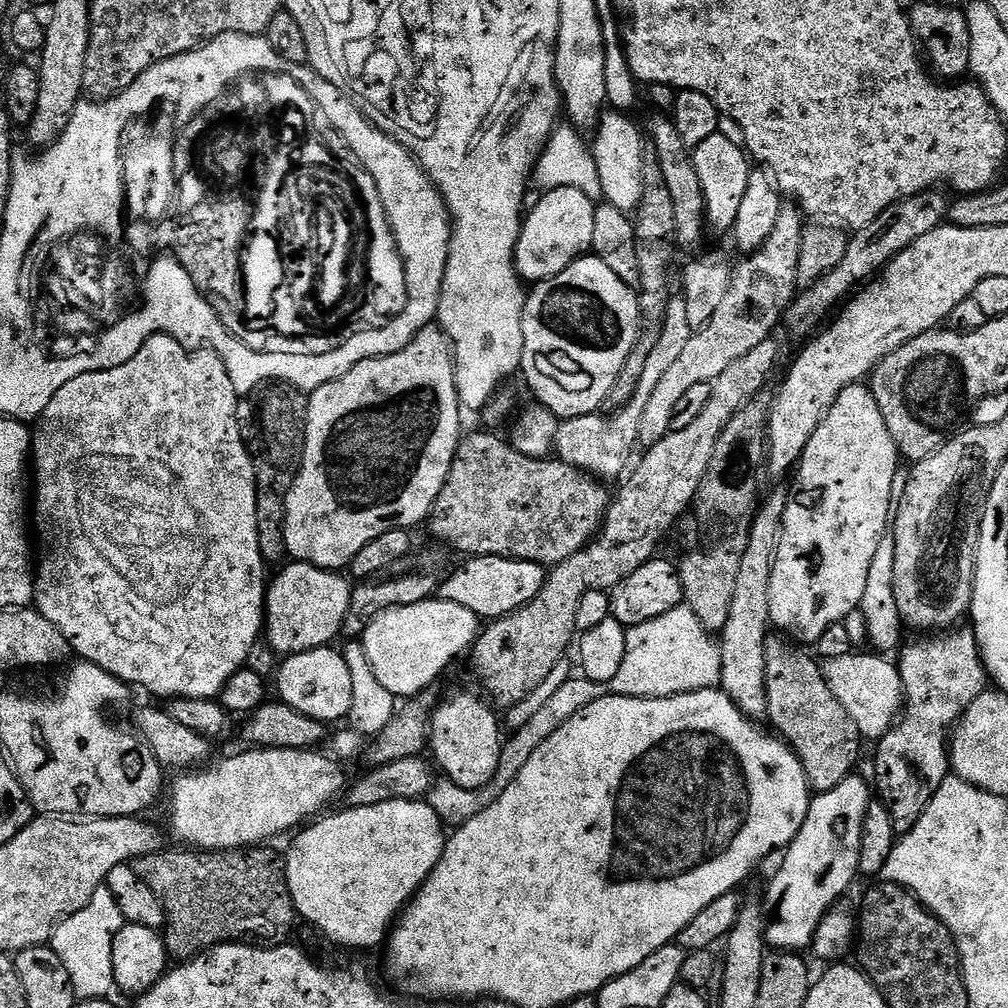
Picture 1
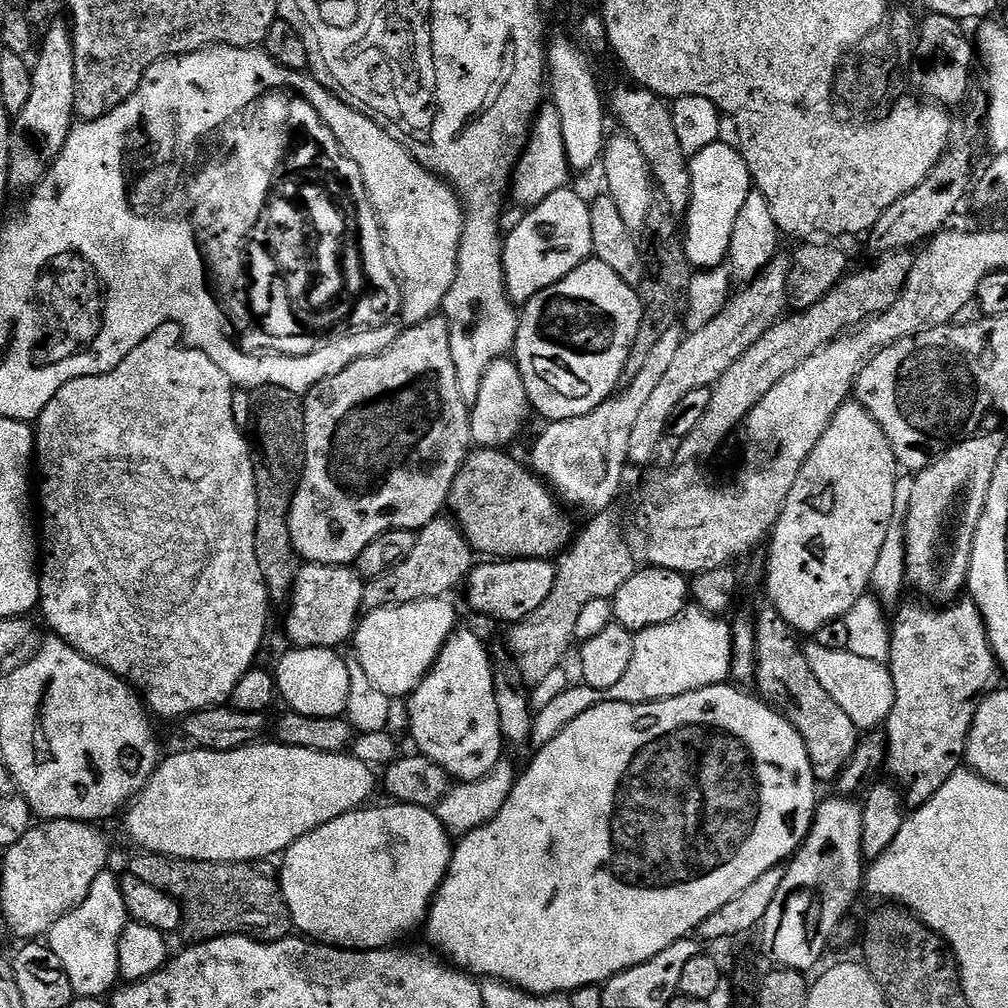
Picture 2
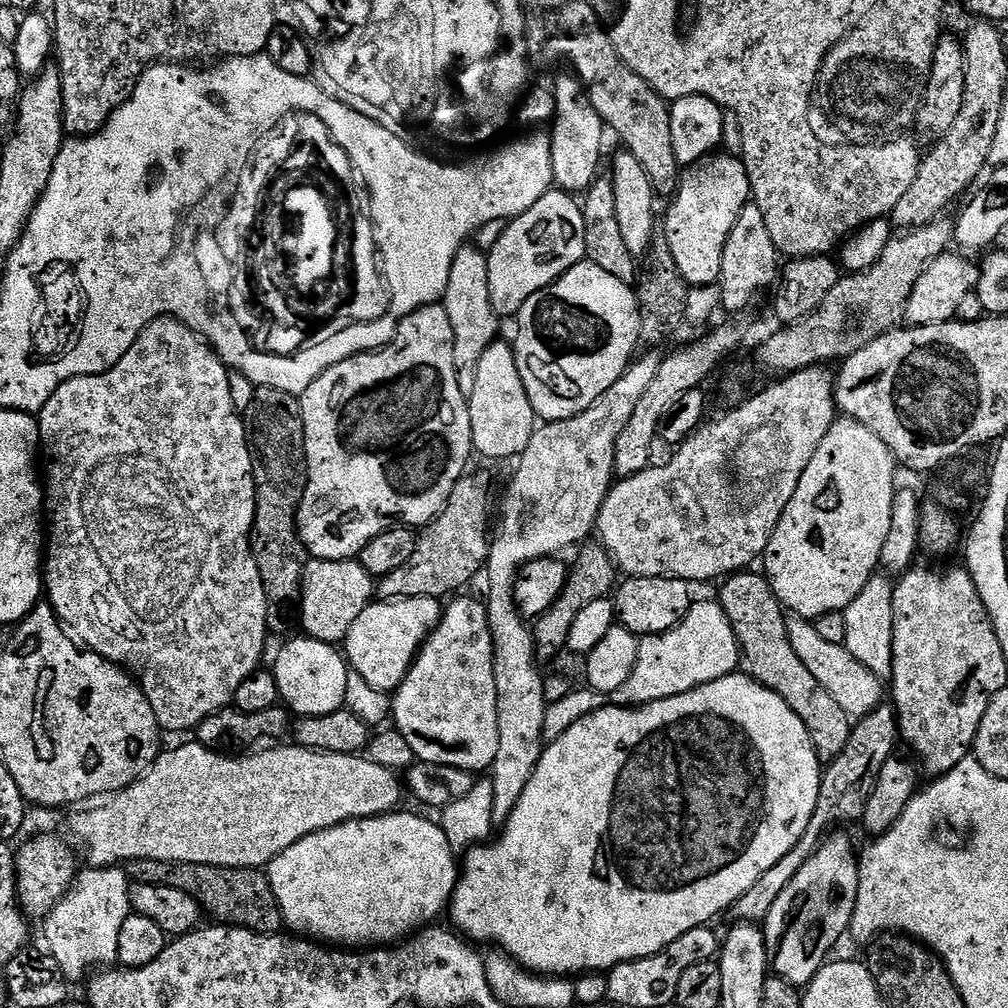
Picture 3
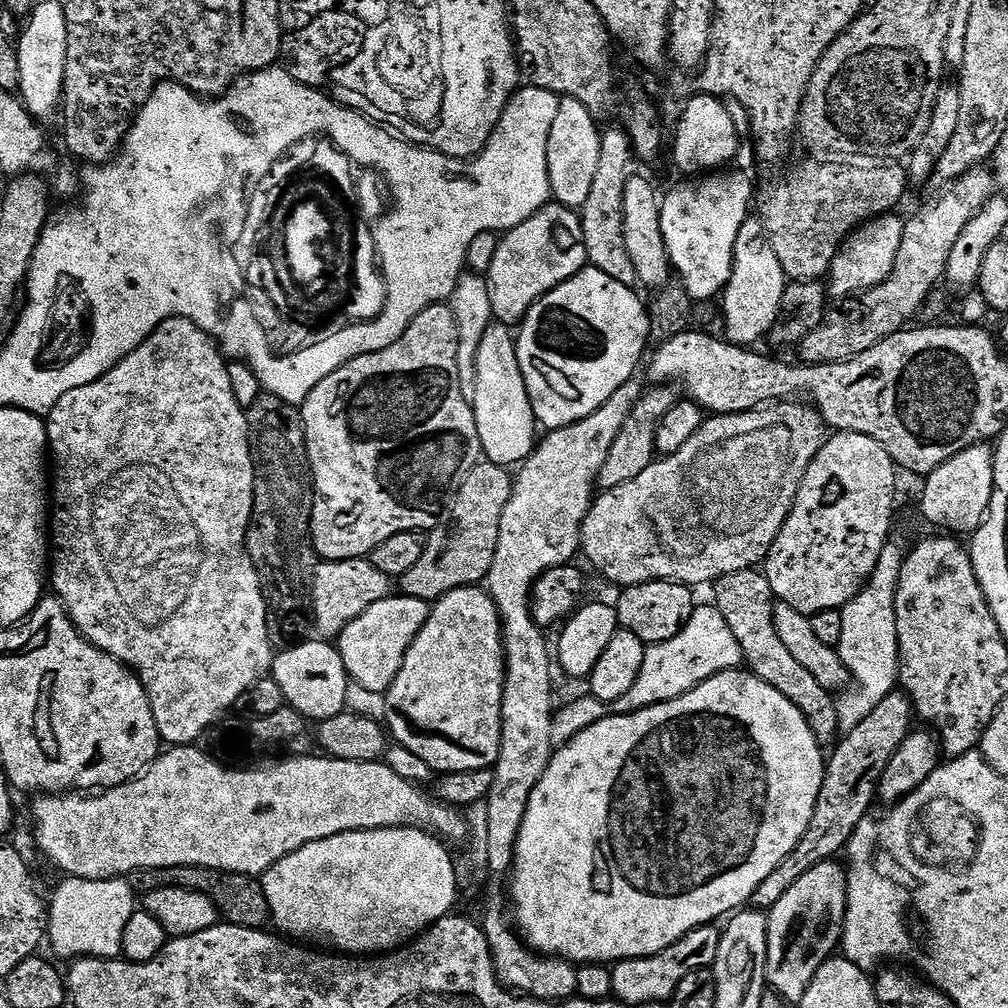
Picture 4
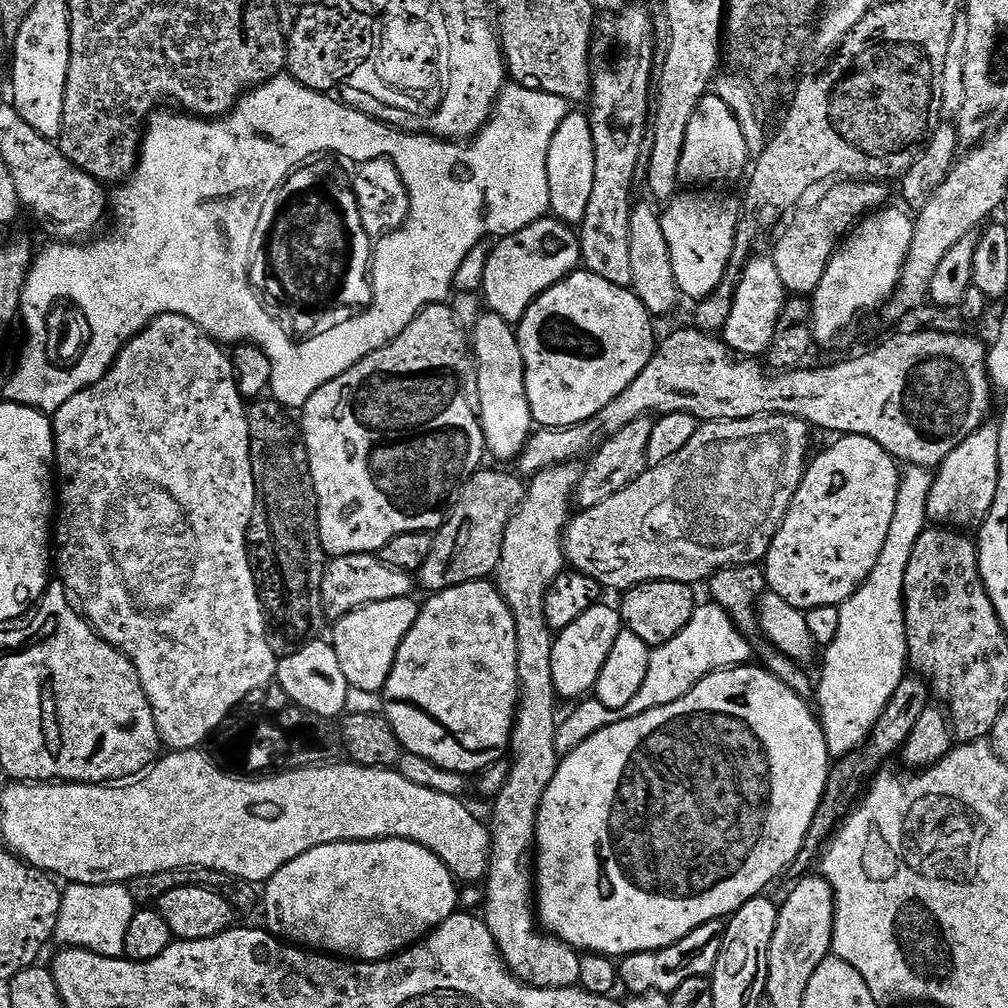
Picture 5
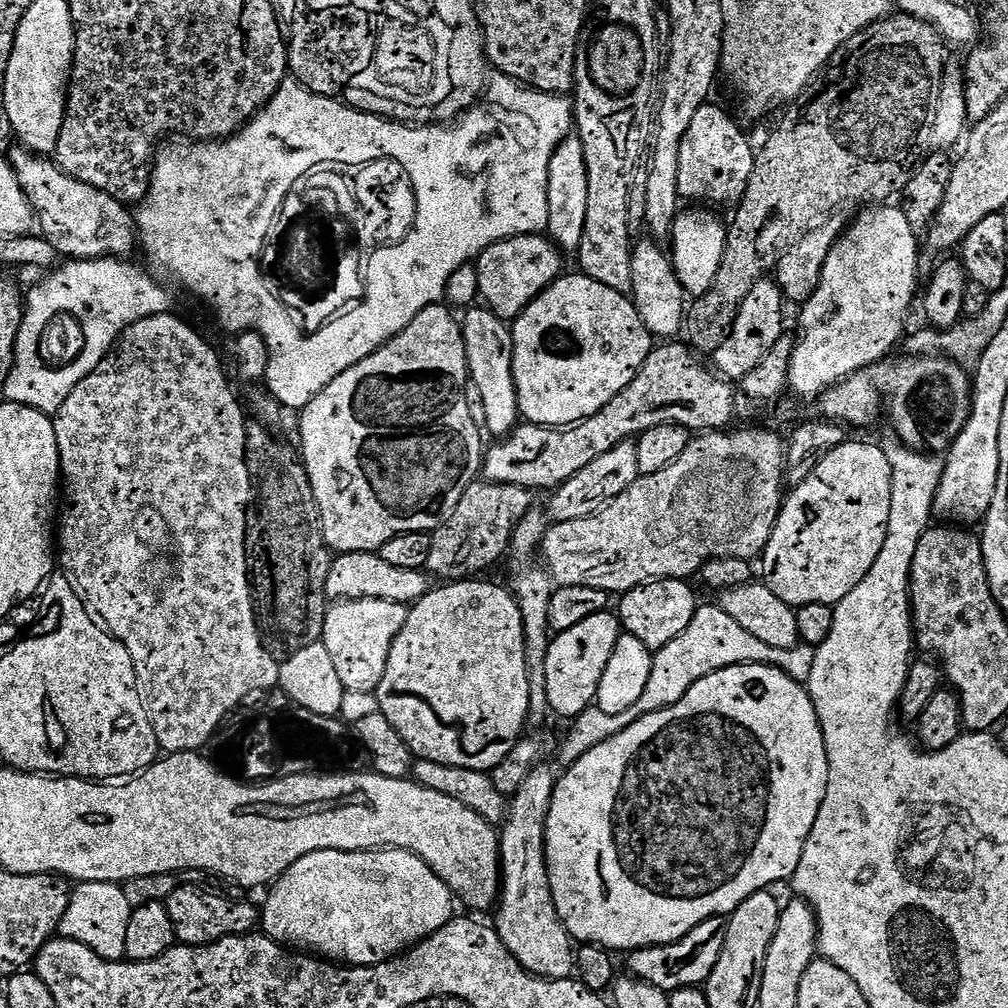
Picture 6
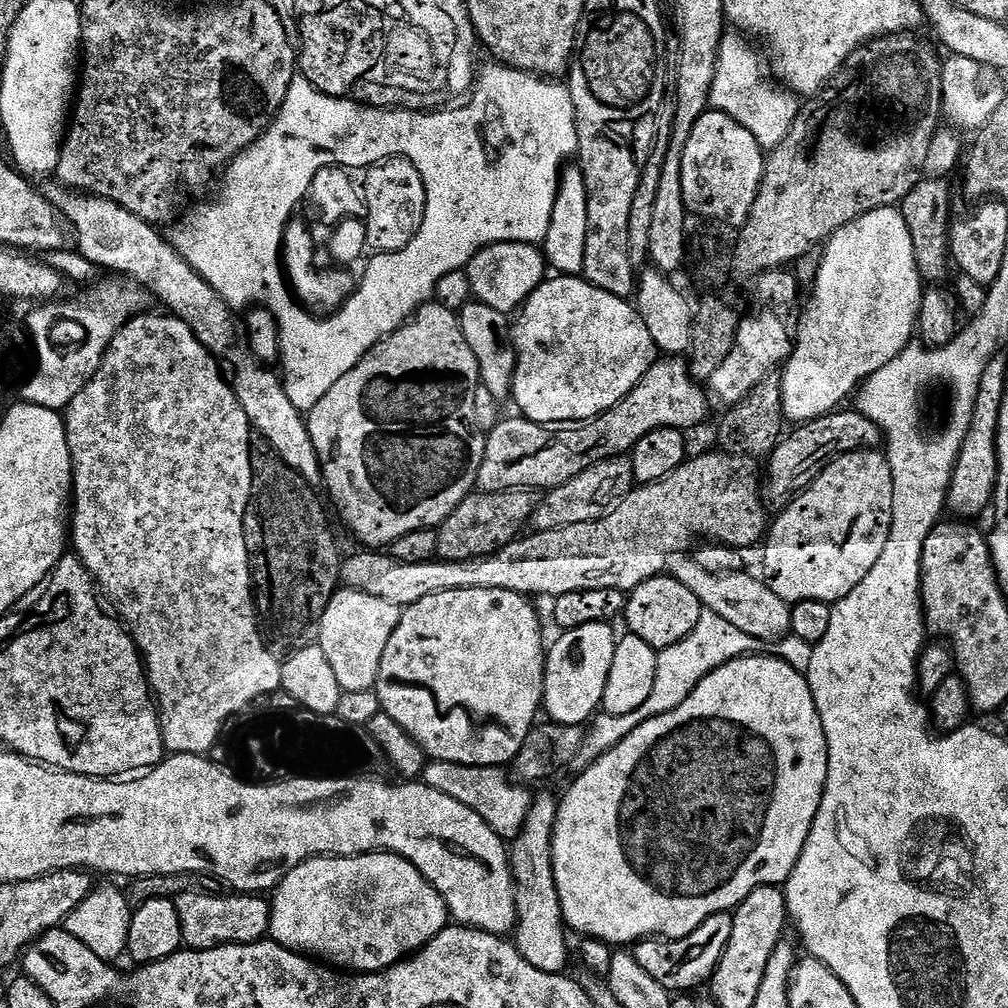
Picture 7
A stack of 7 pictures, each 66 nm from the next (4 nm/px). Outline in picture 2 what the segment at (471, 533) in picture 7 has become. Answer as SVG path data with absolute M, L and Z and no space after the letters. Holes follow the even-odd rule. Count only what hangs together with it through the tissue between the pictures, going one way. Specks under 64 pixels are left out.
M437 518L419 529L414 551L396 568L367 581L364 586L364 608L373 612L410 602L438 600L447 597L456 587L463 585L472 574L474 553L468 540L451 519Z

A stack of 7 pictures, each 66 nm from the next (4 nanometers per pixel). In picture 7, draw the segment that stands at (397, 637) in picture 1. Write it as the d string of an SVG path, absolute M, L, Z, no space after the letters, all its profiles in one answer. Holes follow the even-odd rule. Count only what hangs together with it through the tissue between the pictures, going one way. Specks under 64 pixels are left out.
M341 587L330 598L320 620L320 639L318 647L324 651L334 674L338 678L341 692L371 692L376 687L376 679L382 666L382 654L386 654L386 642L390 642L390 634L400 621L402 609L396 604L382 602L382 598L374 598L370 594L355 592L352 588Z

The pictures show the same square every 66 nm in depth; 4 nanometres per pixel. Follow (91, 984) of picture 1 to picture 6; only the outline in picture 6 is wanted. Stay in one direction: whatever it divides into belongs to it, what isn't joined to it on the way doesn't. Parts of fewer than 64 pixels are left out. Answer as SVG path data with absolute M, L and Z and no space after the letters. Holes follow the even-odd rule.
M80 882L71 889L66 914L62 914L58 932L65 940L82 942L82 946L94 950L104 960L124 960L126 926L130 926L132 910L121 885Z

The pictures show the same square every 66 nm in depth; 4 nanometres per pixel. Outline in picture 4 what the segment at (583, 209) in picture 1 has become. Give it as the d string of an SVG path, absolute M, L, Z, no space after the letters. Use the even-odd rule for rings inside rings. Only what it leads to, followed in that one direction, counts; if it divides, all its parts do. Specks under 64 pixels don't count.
M555 202L545 204L529 220L522 222L516 228L511 228L509 232L503 233L502 239L499 241L493 264L486 273L493 317L502 324L519 325L525 314L535 306L538 300L562 282L576 276L587 264L586 242L582 234L579 215L573 209L564 208Z

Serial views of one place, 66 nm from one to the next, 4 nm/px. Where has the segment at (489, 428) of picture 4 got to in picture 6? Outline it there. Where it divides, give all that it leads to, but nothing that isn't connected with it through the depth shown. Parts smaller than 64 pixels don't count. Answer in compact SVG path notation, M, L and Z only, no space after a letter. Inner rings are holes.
M472 306L462 316L466 354L468 355L468 375L471 387L476 388L478 403L486 406L486 432L492 438L503 438L517 427L521 419L520 399L516 389L514 370L514 346L509 321L497 316L487 306Z

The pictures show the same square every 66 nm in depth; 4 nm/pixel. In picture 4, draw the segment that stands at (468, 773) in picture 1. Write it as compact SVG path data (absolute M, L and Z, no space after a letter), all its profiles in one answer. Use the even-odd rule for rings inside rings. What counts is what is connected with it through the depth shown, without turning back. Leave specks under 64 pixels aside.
M483 587L459 588L446 594L441 600L431 605L428 621L422 631L416 635L414 642L406 650L406 658L394 678L394 682L384 693L386 698L387 731L391 739L397 744L406 746L406 750L418 754L422 762L432 767L433 773L445 774L453 772L480 771L483 768L491 769L500 753L500 719L502 718L502 694L504 693L504 628L500 624L500 611L488 597Z

